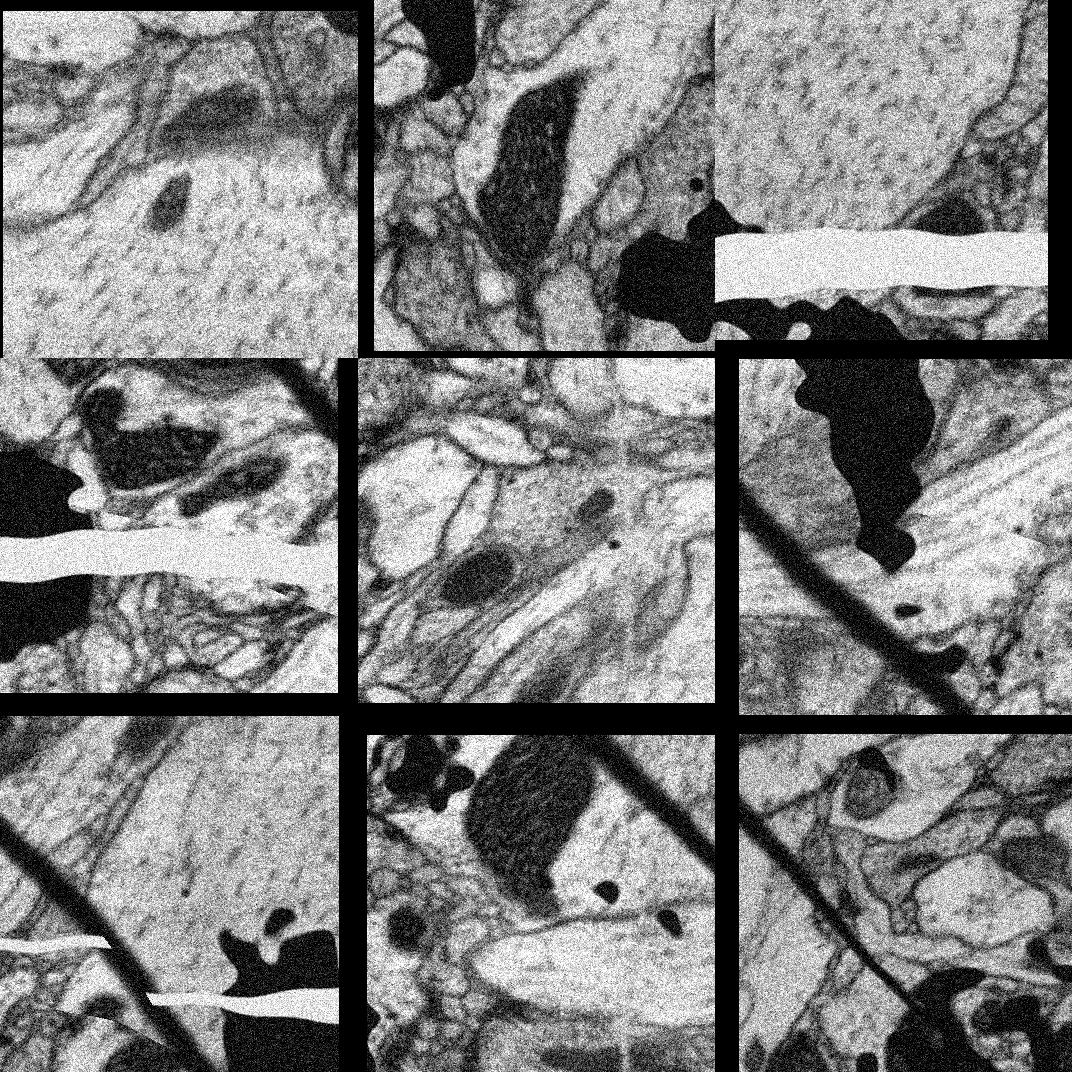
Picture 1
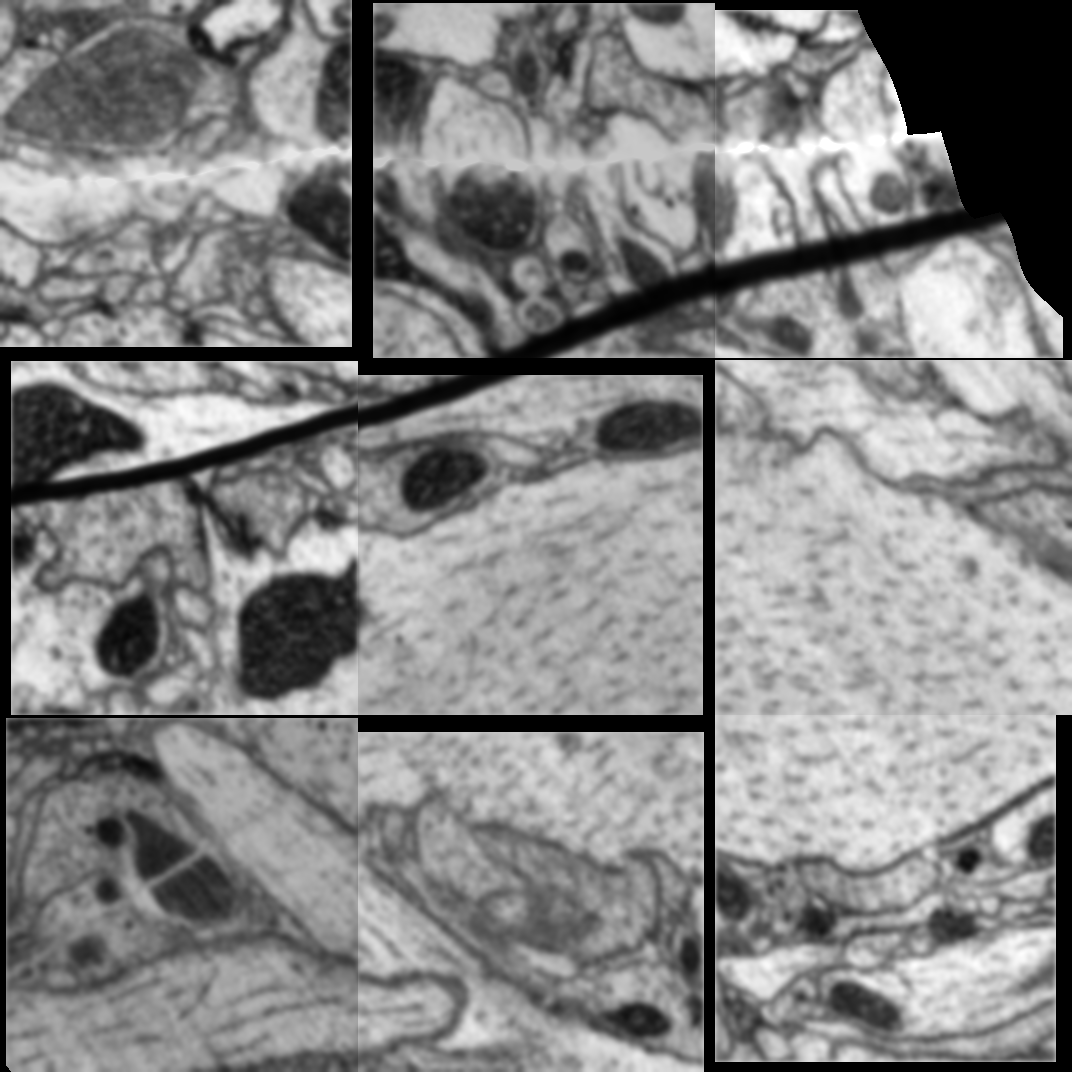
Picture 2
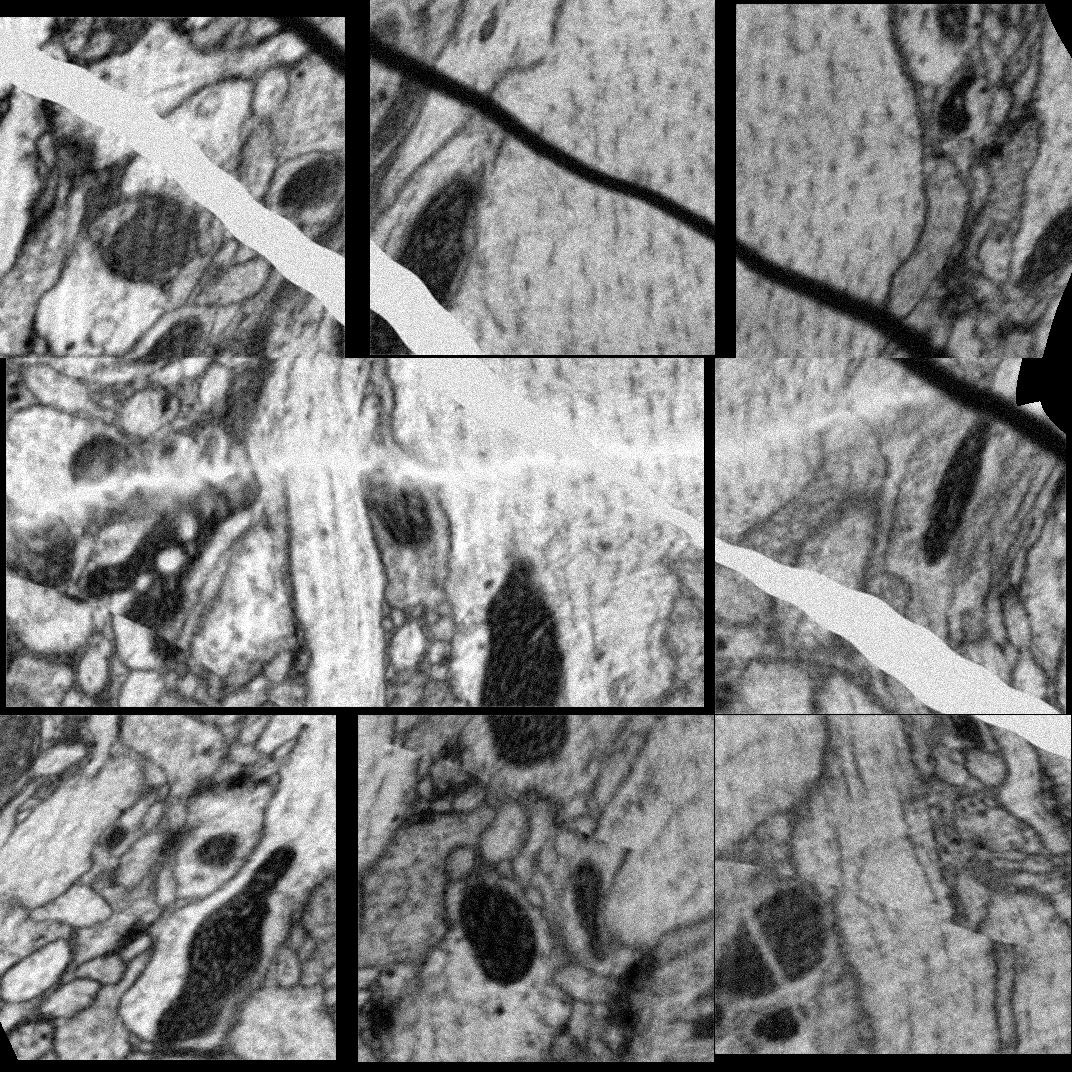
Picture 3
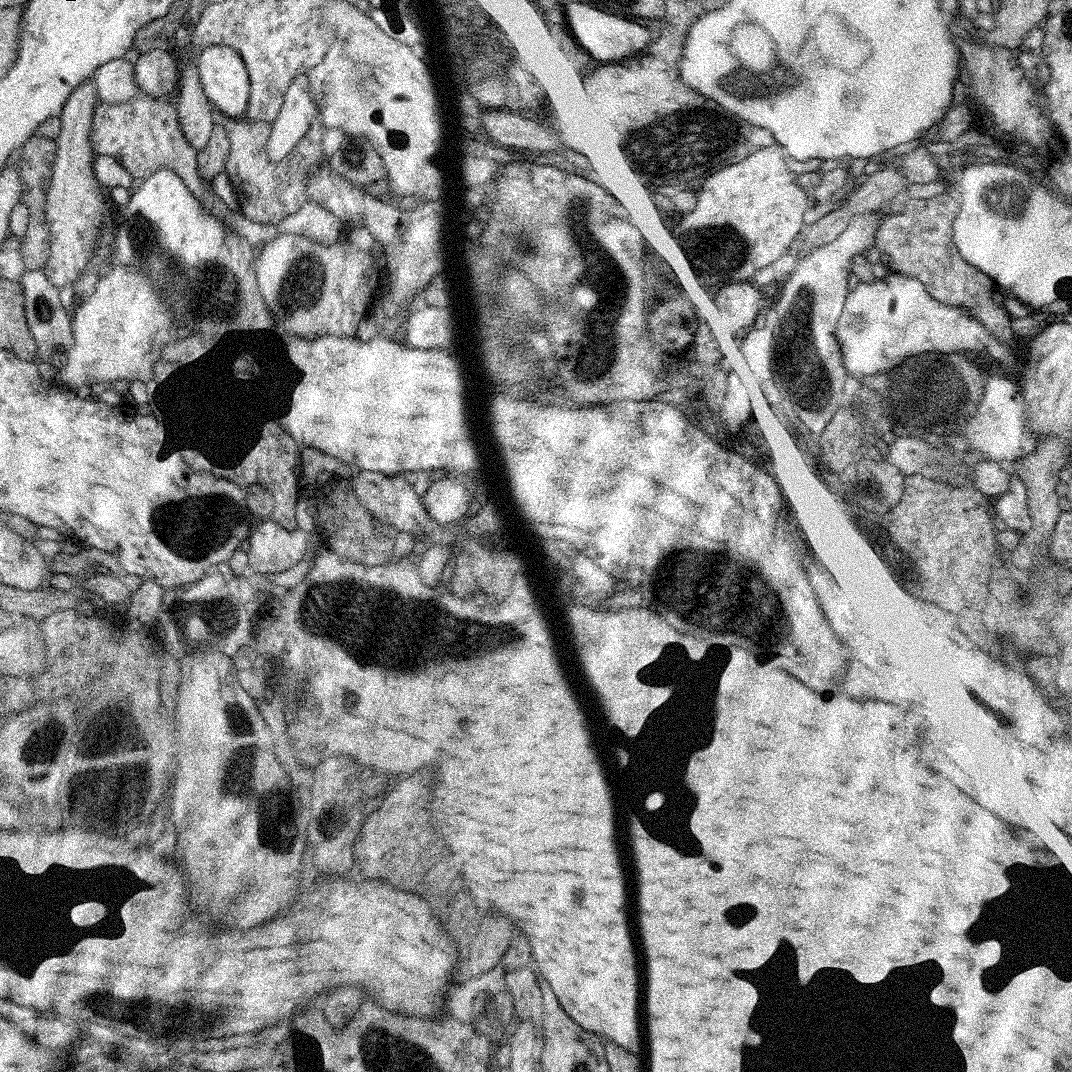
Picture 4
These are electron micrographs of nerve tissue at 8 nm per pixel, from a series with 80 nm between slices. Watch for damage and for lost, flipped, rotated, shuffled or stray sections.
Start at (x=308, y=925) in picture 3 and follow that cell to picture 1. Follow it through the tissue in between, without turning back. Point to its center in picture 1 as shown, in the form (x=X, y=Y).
(x=623, y=196)

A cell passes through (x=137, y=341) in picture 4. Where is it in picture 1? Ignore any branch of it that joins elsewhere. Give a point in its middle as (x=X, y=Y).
(x=572, y=330)

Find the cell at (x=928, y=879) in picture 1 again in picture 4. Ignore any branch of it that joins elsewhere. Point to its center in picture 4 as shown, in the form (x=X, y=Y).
(x=901, y=321)

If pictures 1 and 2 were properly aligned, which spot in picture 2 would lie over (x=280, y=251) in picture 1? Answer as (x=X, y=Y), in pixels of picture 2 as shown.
(x=1037, y=690)

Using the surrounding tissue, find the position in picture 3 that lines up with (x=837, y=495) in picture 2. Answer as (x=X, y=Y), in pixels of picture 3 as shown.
(x=549, y=121)

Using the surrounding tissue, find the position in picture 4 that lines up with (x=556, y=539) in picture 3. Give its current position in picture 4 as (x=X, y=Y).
(x=488, y=677)

